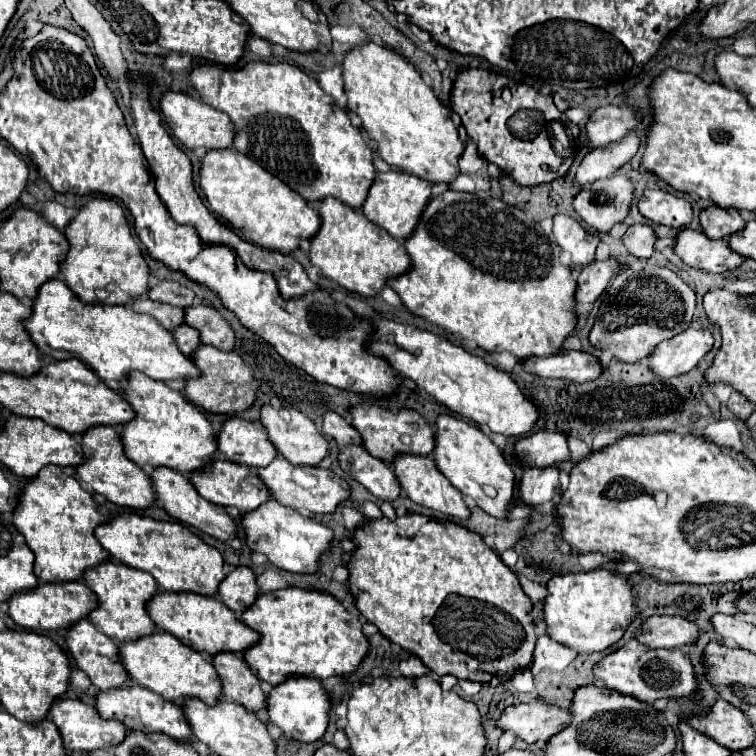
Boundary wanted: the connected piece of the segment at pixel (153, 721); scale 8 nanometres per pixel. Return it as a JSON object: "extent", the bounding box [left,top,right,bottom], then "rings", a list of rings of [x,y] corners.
{"extent":[94,684,192,740],"rings":[[[130,684],[130,686],[120,686],[120,688],[110,688],[110,690],[98,692],[94,708],[98,710],[98,714],[102,718],[120,720],[132,730],[164,732],[164,734],[172,736],[174,740],[188,740],[192,736],[192,730],[190,730],[190,726],[188,726],[188,722],[184,718],[184,712],[182,712],[180,704],[164,700],[156,692],[152,692],[152,690],[144,688],[144,686],[138,686],[138,684]]]}

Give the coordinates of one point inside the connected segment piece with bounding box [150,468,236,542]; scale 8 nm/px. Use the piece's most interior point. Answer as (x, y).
(179, 498)

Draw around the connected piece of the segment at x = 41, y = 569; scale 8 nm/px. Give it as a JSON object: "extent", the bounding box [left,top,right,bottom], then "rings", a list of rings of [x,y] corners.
{"extent":[12,464,108,582],"rings":[[[56,464],[42,468],[32,480],[24,480],[12,514],[16,530],[26,538],[28,548],[32,548],[36,556],[34,574],[40,582],[80,580],[88,566],[96,566],[108,558],[108,552],[92,532],[106,518],[98,514],[90,492],[84,490],[76,478],[66,476]]]}

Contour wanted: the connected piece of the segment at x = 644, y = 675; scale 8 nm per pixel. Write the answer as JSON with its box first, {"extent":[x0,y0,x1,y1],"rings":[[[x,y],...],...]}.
{"extent":[594,640,696,704],"rings":[[[630,640],[626,646],[604,656],[594,666],[594,678],[600,686],[612,688],[620,694],[628,694],[650,704],[660,698],[692,696],[696,692],[694,670],[682,650],[648,650],[636,640]]]}

